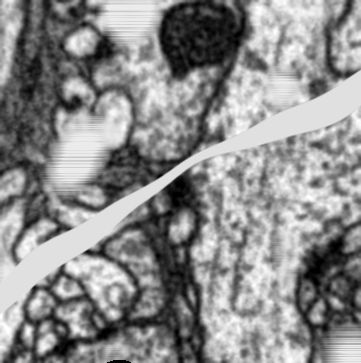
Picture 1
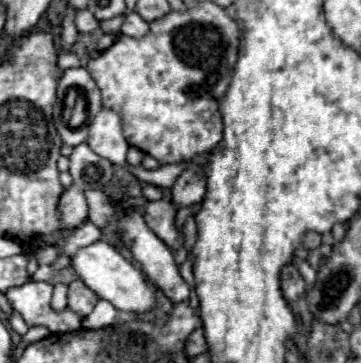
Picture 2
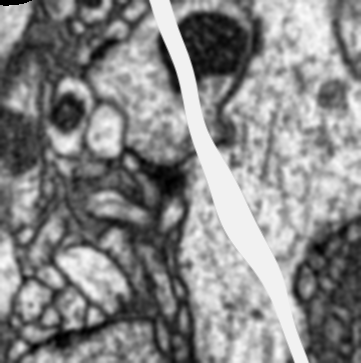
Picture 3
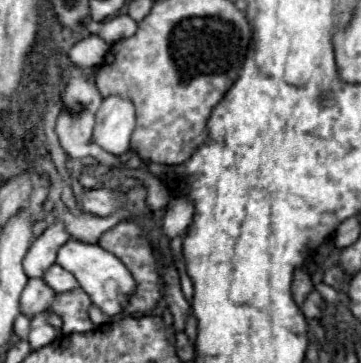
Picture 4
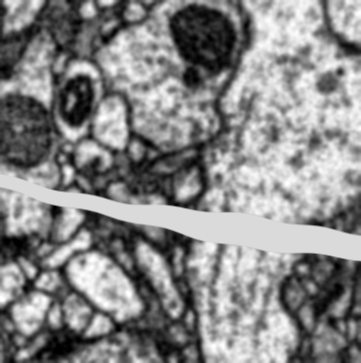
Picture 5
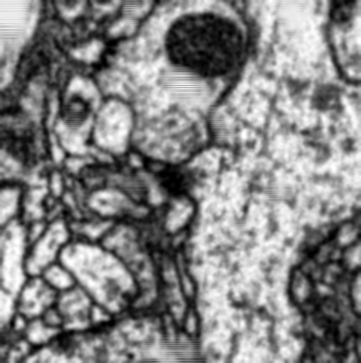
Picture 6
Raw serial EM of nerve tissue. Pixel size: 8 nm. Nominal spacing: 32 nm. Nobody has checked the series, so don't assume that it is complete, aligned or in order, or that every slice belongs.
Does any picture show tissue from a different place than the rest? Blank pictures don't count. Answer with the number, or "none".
none

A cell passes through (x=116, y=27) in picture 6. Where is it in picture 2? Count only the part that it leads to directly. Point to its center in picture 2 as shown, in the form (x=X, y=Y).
(x=135, y=26)

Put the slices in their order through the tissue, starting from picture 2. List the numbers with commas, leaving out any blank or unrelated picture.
2, 5, 3, 6, 4, 1

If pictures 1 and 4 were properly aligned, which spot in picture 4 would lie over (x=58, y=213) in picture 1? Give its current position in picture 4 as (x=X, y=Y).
(x=65, y=224)

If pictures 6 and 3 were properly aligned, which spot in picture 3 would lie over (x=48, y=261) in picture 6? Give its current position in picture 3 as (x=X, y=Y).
(x=42, y=263)

